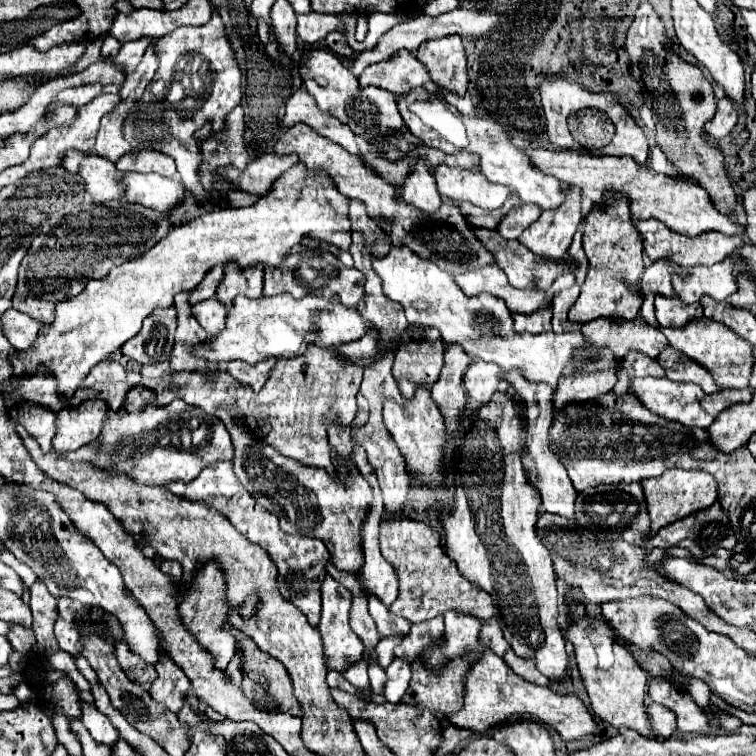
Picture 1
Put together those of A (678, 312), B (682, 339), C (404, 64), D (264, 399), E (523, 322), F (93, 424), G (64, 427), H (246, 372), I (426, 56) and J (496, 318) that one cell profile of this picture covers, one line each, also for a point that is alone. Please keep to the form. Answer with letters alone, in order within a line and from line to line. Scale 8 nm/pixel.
A
B
C
D
E
F G
H
I
J

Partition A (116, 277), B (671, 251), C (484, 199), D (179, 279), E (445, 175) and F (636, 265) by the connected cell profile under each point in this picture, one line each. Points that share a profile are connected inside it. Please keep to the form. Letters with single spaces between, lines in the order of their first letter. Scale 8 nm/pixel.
A D
B
C E
F

